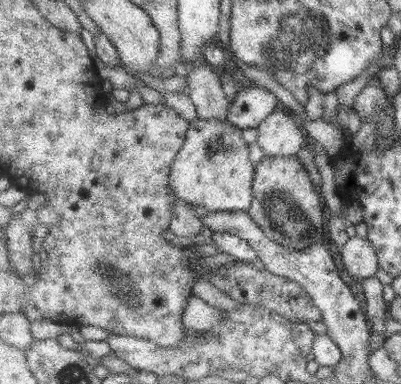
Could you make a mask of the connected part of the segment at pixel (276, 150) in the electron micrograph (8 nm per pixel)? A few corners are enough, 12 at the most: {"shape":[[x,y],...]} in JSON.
{"shape":[[287,109],[259,125],[256,142],[270,156],[294,156],[308,134]]}

